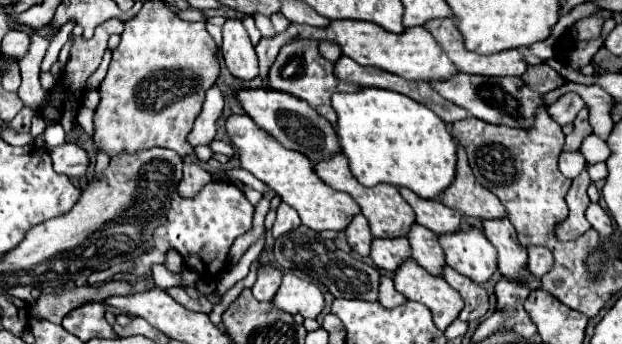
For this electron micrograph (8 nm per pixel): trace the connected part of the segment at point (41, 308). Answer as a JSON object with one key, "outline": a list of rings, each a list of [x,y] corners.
{"outline":[[[109,281],[103,283],[101,287],[75,287],[71,291],[61,291],[61,293],[43,293],[35,305],[31,307],[31,319],[45,319],[51,323],[61,325],[63,317],[71,313],[73,309],[85,305],[85,303],[101,303],[107,297],[113,295],[129,295],[131,285],[125,281]]]}

